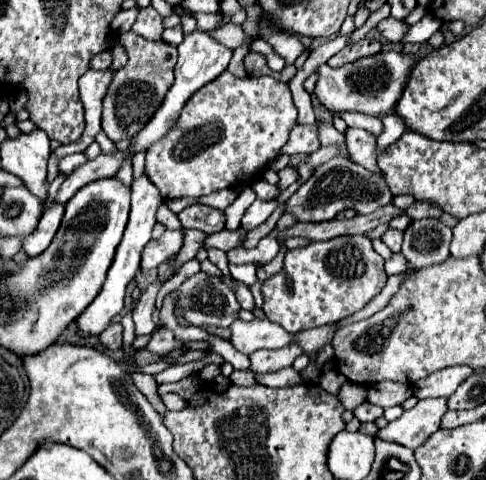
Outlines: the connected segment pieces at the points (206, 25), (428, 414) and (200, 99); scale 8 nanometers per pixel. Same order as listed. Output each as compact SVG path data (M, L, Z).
M196 12L196 14L190 14L192 18L196 18L196 24L200 30L212 30L212 28L218 28L222 26L222 20L218 14L204 14L204 12Z
M446 398L420 400L414 408L404 410L400 418L378 430L376 438L416 450L416 446L422 446L430 438L430 434L440 428L440 420L446 410Z
M228 70L208 86L200 88L184 104L172 132L154 142L146 152L146 176L158 188L164 200L176 198L200 198L222 188L236 188L242 184L252 184L262 178L264 168L268 168L278 156L282 146L288 142L290 130L296 126L298 108L292 102L288 84L274 80L272 76L260 78L236 78Z

